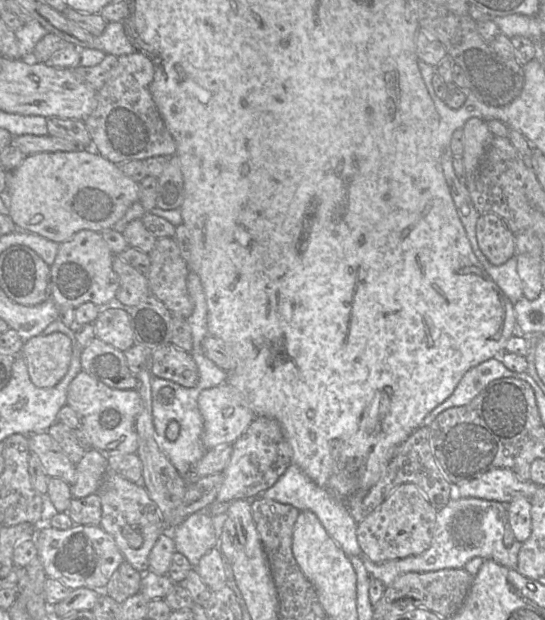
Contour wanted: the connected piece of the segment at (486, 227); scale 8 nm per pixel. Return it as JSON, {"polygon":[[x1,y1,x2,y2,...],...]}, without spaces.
{"polygon":[[495,214,479,216,476,237,480,251,492,265,504,264,516,255,515,234]]}

